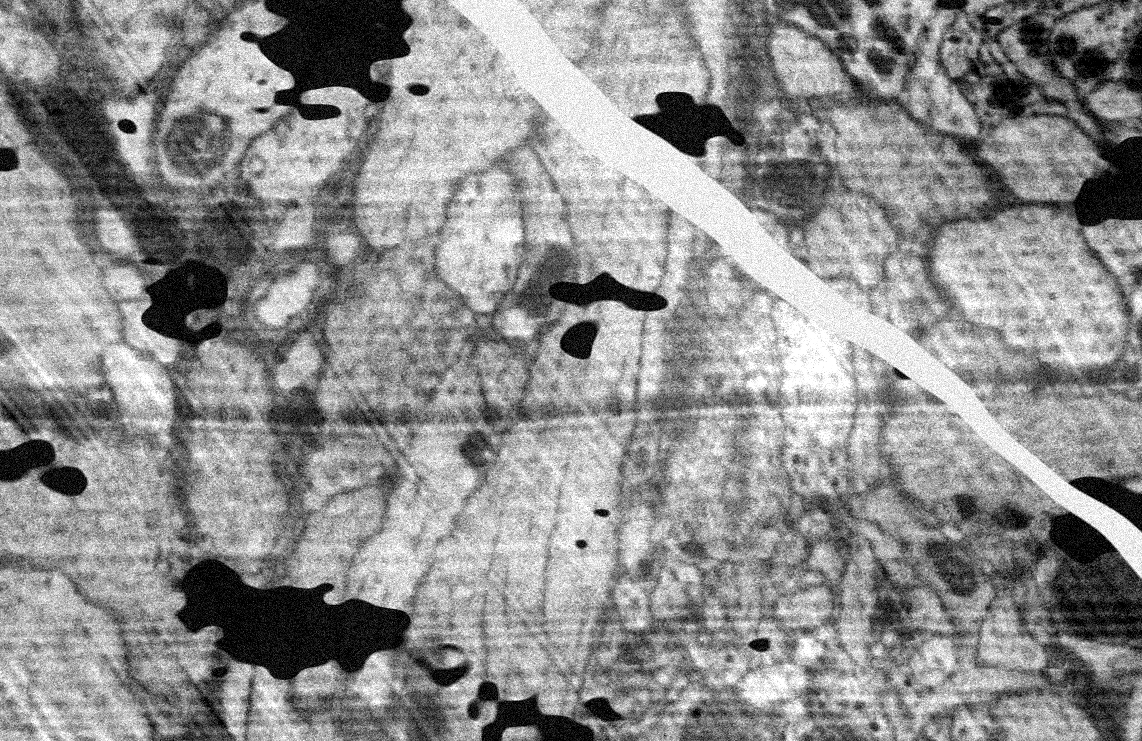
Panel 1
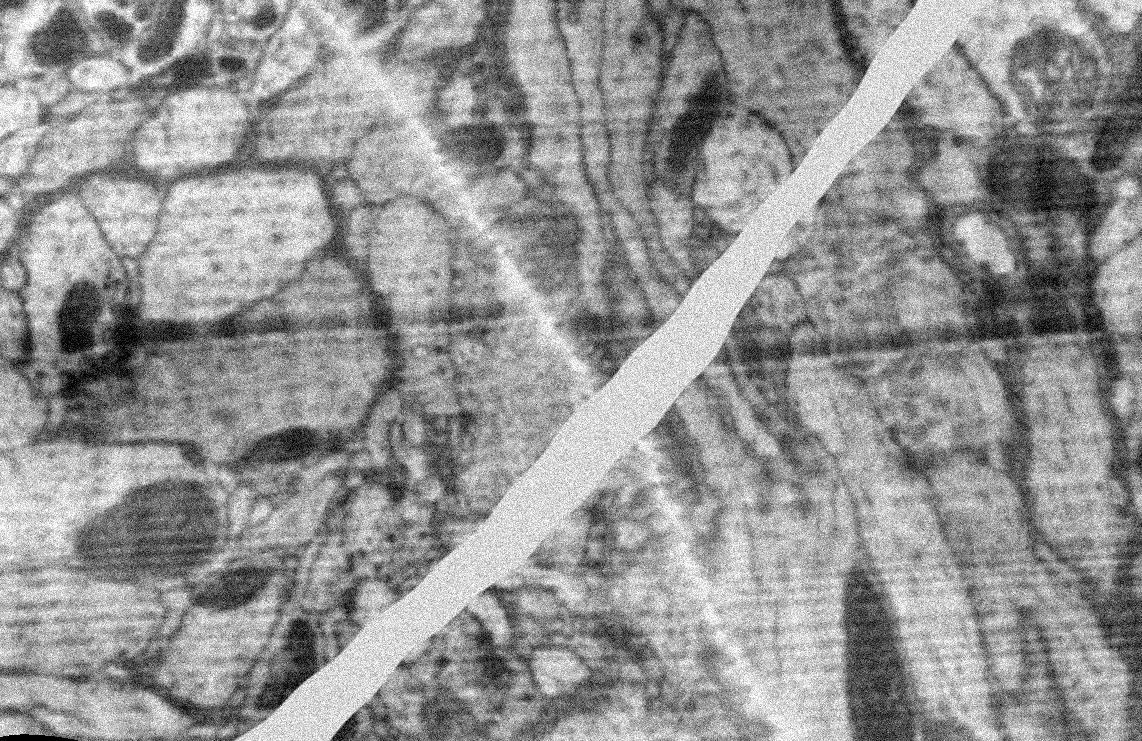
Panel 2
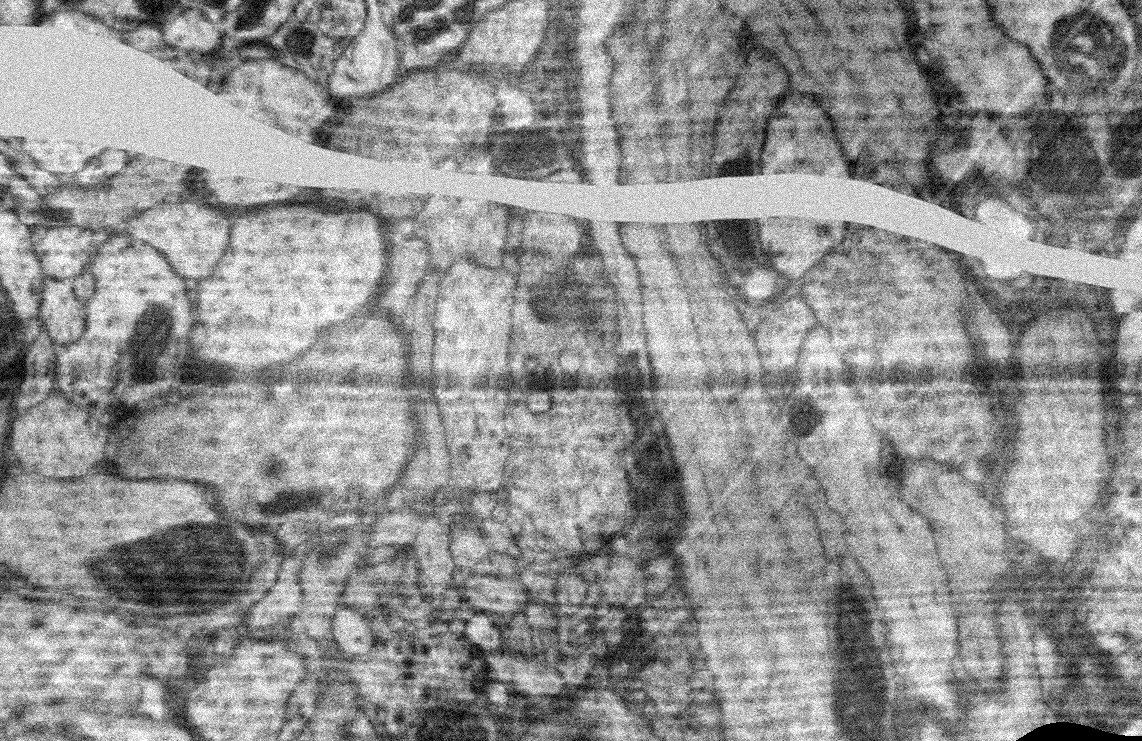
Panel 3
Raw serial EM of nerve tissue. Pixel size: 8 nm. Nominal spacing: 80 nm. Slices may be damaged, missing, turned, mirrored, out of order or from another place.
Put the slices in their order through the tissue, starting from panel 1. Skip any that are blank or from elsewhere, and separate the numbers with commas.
1, 3, 2

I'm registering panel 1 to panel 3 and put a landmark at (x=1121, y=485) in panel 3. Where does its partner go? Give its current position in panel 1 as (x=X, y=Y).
(x=165, y=518)

